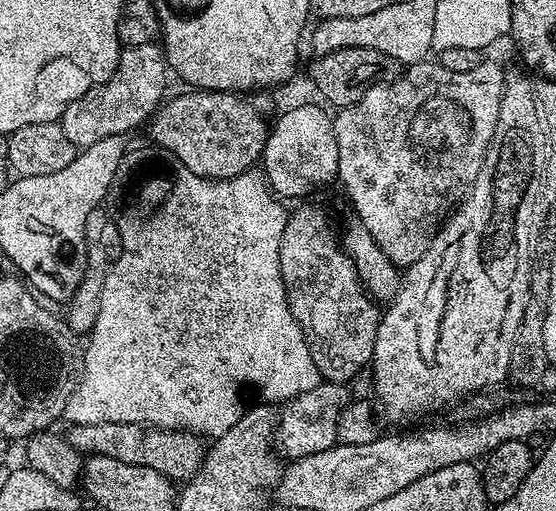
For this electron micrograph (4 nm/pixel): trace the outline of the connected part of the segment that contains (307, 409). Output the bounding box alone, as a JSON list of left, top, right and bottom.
[273,381,351,460]

